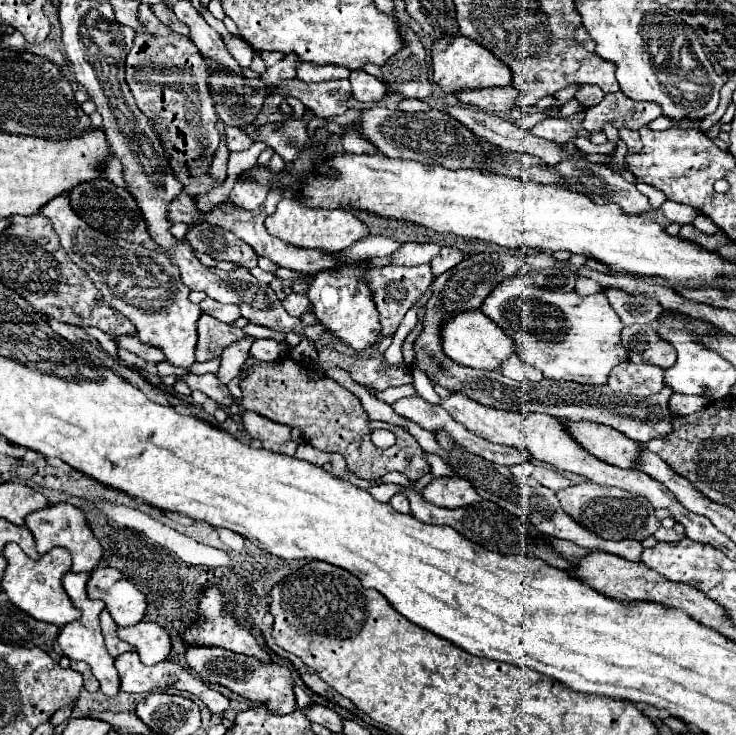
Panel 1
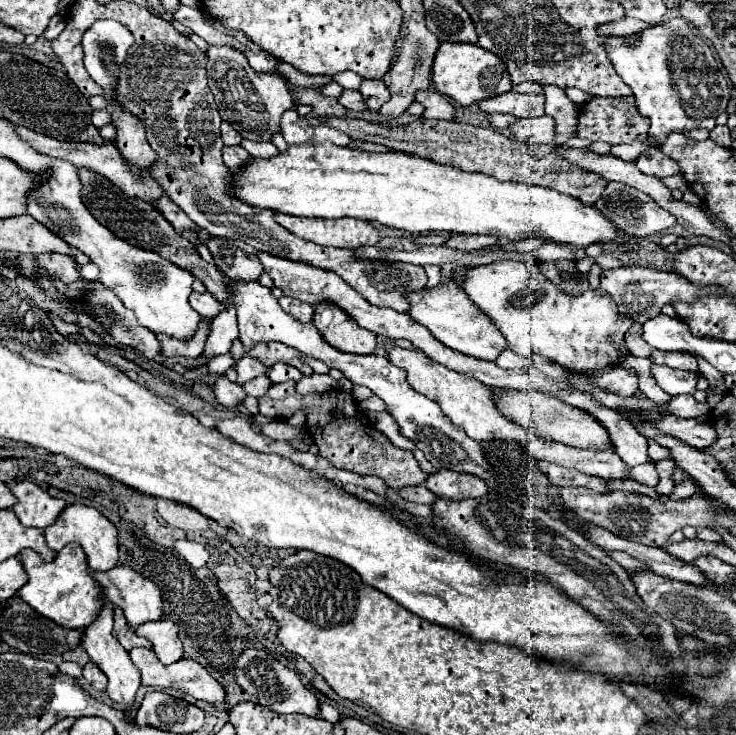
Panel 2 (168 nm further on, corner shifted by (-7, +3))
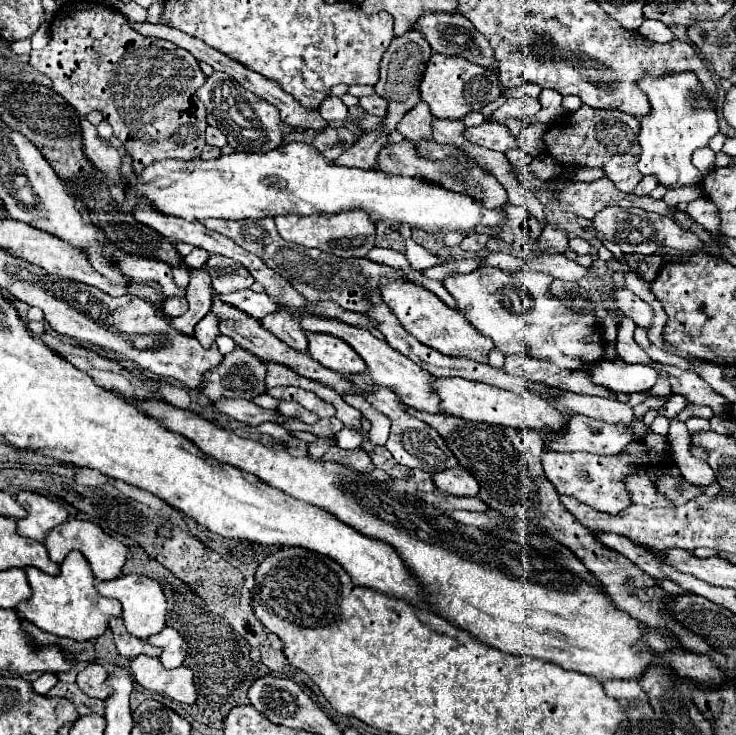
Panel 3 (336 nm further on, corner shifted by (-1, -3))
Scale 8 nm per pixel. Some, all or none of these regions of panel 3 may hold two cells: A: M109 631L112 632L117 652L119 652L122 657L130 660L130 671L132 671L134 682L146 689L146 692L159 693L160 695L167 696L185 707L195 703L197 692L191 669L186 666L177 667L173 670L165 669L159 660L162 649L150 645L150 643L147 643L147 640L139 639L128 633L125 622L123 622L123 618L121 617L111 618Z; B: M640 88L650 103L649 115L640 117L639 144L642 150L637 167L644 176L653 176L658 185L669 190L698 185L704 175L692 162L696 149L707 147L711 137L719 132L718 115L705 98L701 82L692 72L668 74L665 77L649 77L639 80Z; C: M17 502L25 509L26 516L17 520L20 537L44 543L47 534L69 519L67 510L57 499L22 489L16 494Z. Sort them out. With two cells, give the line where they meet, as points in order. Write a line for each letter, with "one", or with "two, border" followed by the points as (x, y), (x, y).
A: two, border (158, 657), (141, 653), (130, 660)
B: one
C: one

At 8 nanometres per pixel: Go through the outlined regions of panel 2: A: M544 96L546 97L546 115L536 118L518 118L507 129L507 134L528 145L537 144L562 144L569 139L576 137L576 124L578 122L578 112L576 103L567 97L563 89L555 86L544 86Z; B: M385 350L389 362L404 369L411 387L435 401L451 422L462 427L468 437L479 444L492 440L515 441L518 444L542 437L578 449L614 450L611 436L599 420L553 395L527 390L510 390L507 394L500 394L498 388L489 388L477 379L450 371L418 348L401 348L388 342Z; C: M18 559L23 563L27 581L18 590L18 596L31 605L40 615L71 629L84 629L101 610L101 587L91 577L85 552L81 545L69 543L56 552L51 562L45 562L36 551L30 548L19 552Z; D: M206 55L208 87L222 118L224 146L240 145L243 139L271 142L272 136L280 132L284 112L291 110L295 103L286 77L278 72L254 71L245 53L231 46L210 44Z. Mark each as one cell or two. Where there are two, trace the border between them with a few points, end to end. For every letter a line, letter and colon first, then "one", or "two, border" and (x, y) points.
A: two, border (546, 114), (555, 123), (555, 142)
B: two, border (492, 388), (496, 404), (505, 415), (514, 422), (541, 436)
C: one
D: two, border (222, 122), (228, 122), (243, 138)

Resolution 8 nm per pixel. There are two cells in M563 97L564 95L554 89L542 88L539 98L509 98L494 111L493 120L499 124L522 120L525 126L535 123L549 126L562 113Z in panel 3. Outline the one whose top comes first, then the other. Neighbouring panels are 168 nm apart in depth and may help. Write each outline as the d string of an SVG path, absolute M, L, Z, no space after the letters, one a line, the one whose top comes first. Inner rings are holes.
M542 88L539 95L539 101L541 103L540 113L536 113L533 117L522 118L523 125L533 125L535 123L549 124L556 121L557 117L560 117L562 113L562 99L564 95L558 93L554 89Z
M509 98L492 115L494 122L507 124L509 121L536 116L536 113L540 113L540 109L539 98Z

